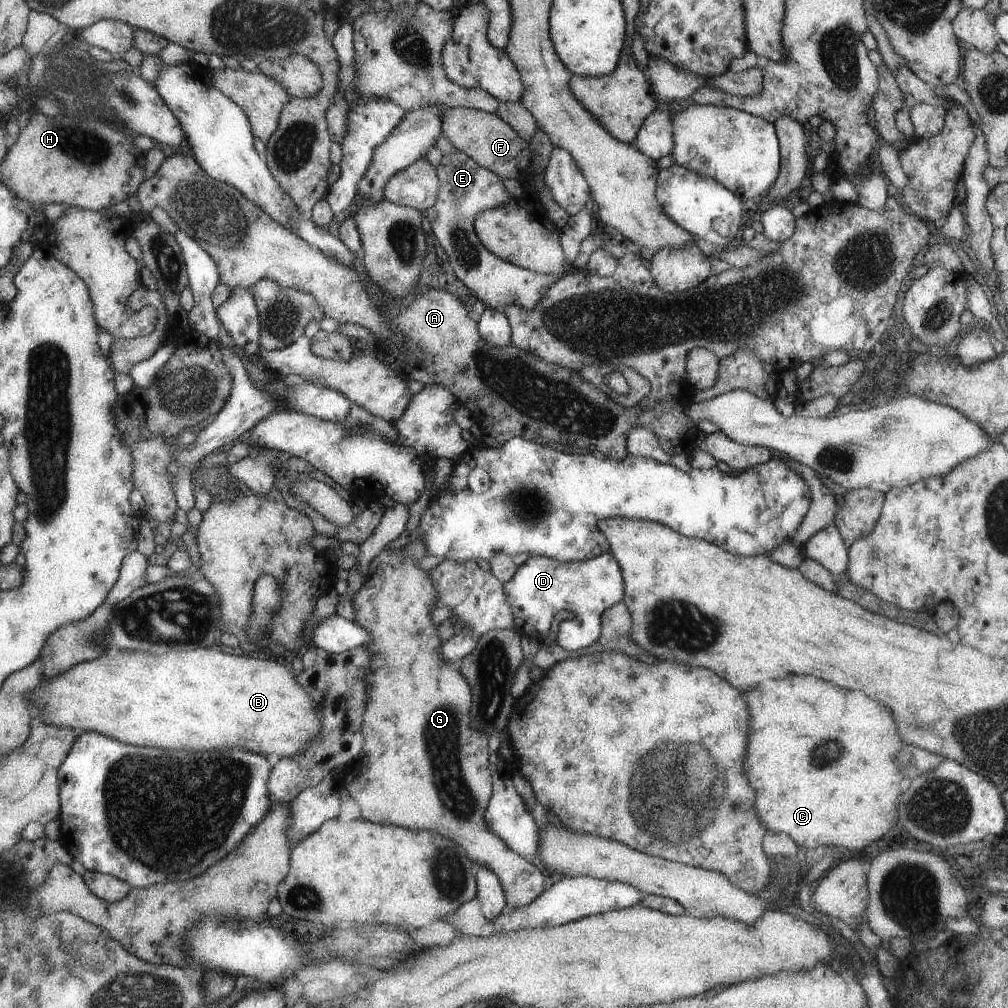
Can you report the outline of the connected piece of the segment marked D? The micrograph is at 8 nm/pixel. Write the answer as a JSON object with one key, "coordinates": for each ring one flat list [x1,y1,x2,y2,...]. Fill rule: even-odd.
{"coordinates":[[611,551,581,561,562,562,544,555,529,555,524,564,517,566,515,575,504,584,508,603,513,608,515,628,521,635,538,641,548,632,554,612,570,610,577,614,596,612,598,616,625,598,625,576,622,575,620,562]]}

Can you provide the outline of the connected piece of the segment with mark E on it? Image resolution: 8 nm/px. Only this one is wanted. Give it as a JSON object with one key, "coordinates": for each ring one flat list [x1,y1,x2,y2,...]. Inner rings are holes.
{"coordinates":[[462,151,446,155,443,153,440,164,437,164,437,172,441,184,434,208,438,214,431,225,436,238,449,256,456,278,466,284,487,308,502,311,504,306,517,304,527,311,536,309,549,288,567,272,555,275,537,273,502,260,482,244,474,228,476,216,479,212,502,206,512,200,501,176,485,169]]}

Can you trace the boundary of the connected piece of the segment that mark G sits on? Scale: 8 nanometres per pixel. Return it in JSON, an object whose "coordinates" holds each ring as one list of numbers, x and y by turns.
{"coordinates":[[404,547,399,549,382,549,374,559,370,561,368,570,365,574,366,580,363,582,360,590,352,594,354,611,354,622,361,625,362,628,370,631,372,640,366,643,363,647,370,653,371,665,369,668,369,674,366,676,365,681,367,684,367,700,364,714,364,733,365,744,363,750,352,760,349,765,349,770,342,772,340,780,344,782,344,788,349,792,351,798,356,800,357,804,361,807,362,817,364,821,370,821,373,823,383,825,396,825,407,829,418,831,434,831,441,834,443,837,449,837,456,844,467,852,468,858,480,865,486,865,491,868,500,879,503,886,507,904,511,907,523,907,536,900,544,892,544,874,528,862,528,858,524,860,522,855,514,852,501,839,492,832,485,821,486,807,489,806,489,800,493,796,493,779,492,768,489,764,488,753,488,735,481,733,480,729,473,727,473,716,471,715,471,708,473,704,473,692,471,686,467,681,466,676,458,670,458,664,450,664,443,659,443,644,440,637,438,637,438,625,432,623,432,611,434,608,442,607,437,606,439,600,439,594,435,589,433,578,428,571,424,571,419,565,419,560,414,557,404,555]]}

